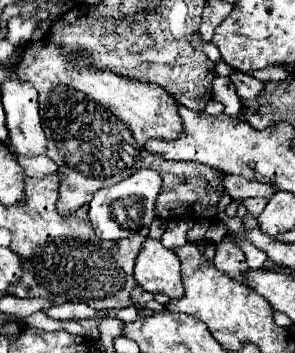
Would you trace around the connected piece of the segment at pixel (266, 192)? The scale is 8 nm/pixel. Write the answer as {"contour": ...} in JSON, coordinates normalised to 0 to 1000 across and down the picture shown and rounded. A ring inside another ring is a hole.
{"contour":[[[803,496],[759,501],[756,527],[790,567],[888,558],[915,564],[946,538],[919,524],[847,513]]]}

